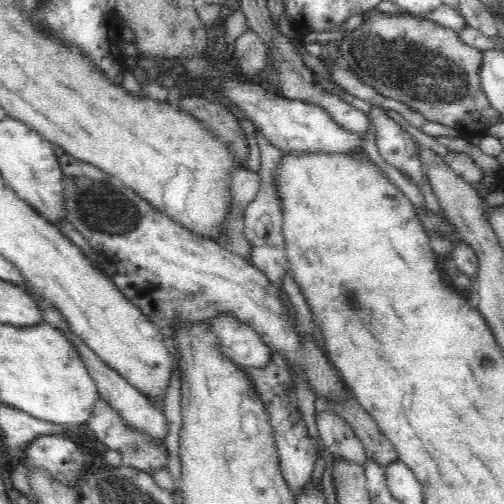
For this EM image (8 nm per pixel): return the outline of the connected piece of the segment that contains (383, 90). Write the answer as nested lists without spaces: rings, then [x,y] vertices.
[[[368,9],[362,26],[350,31],[338,43],[340,65],[351,69],[360,81],[369,84],[382,96],[395,98],[407,104],[412,110],[423,114],[432,122],[444,124],[465,134],[481,134],[503,118],[490,106],[482,90],[480,82],[482,51],[463,43],[457,31],[451,28],[442,27],[422,17],[388,15],[376,9]]]

